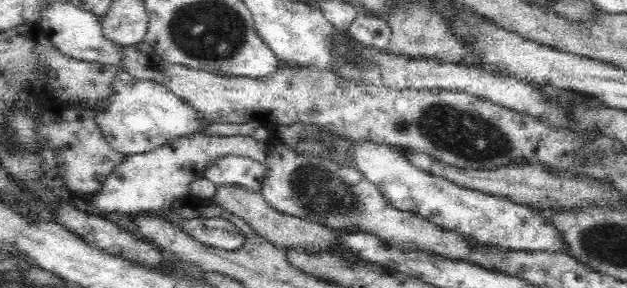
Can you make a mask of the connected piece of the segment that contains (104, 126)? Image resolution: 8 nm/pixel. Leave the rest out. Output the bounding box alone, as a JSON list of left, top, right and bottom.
[98,72,207,156]

